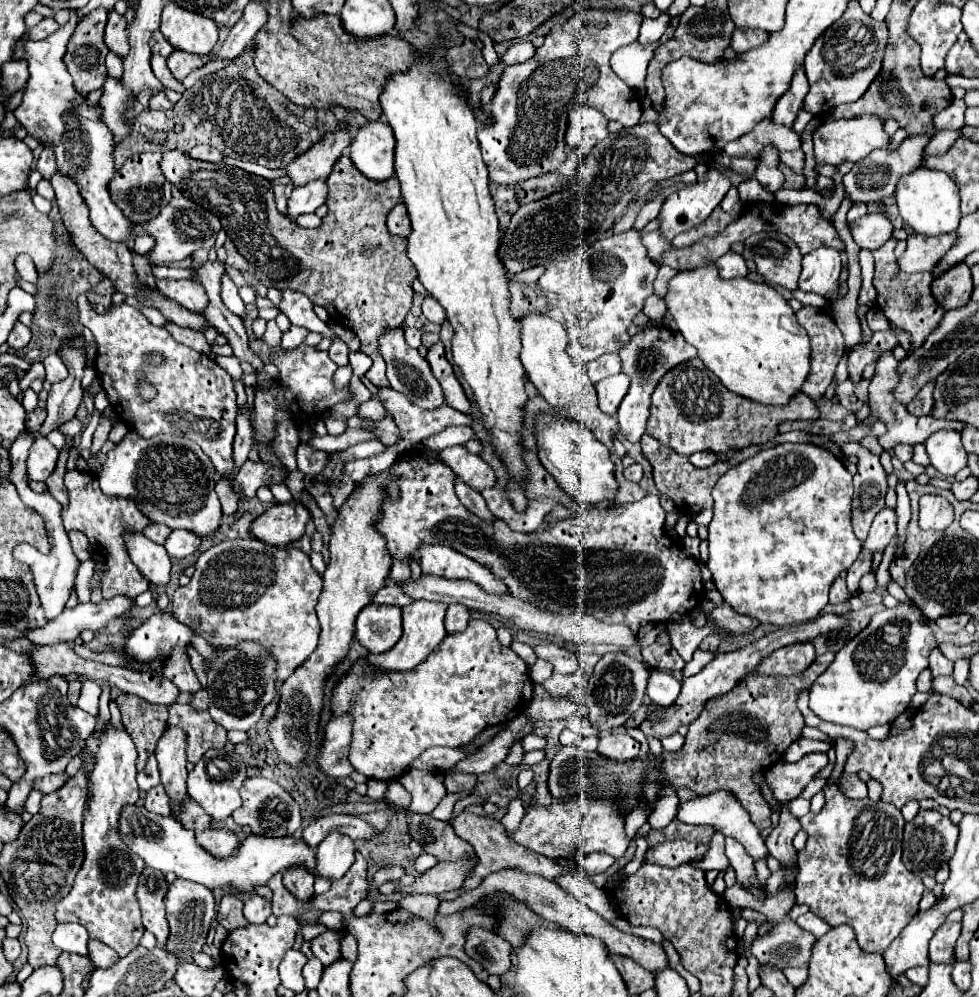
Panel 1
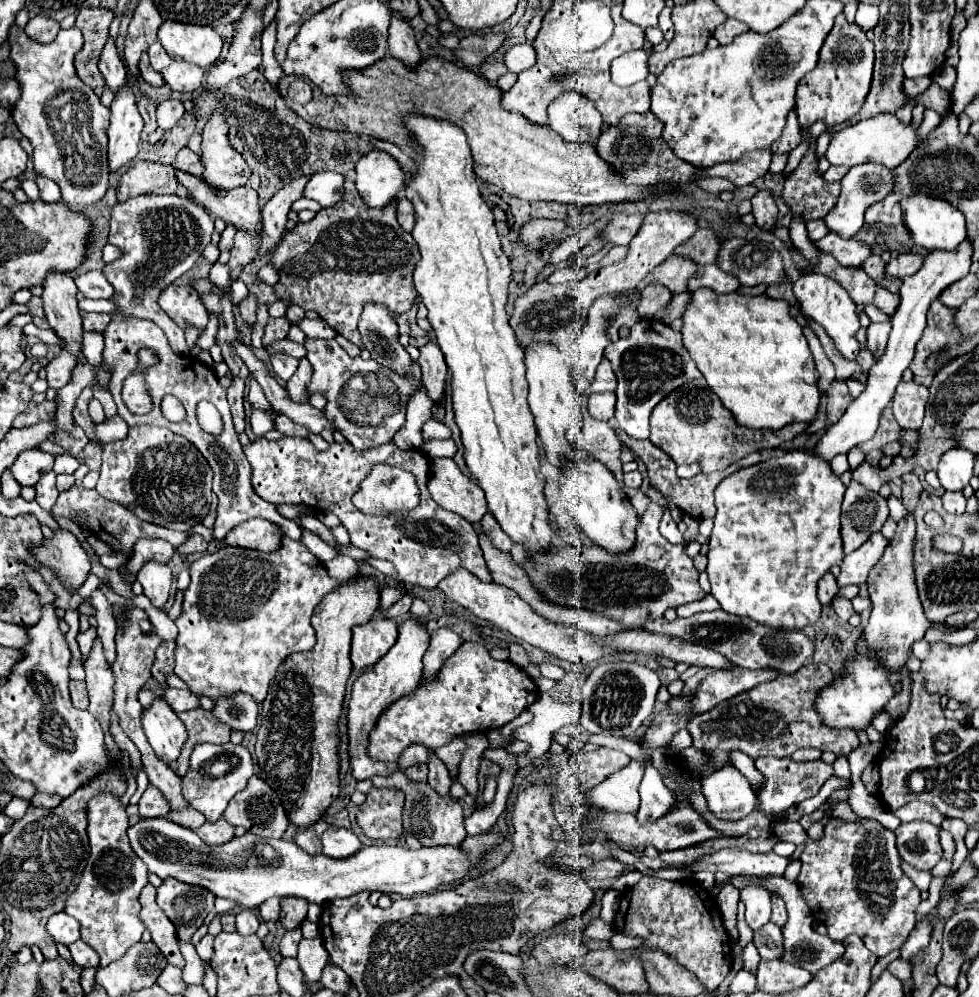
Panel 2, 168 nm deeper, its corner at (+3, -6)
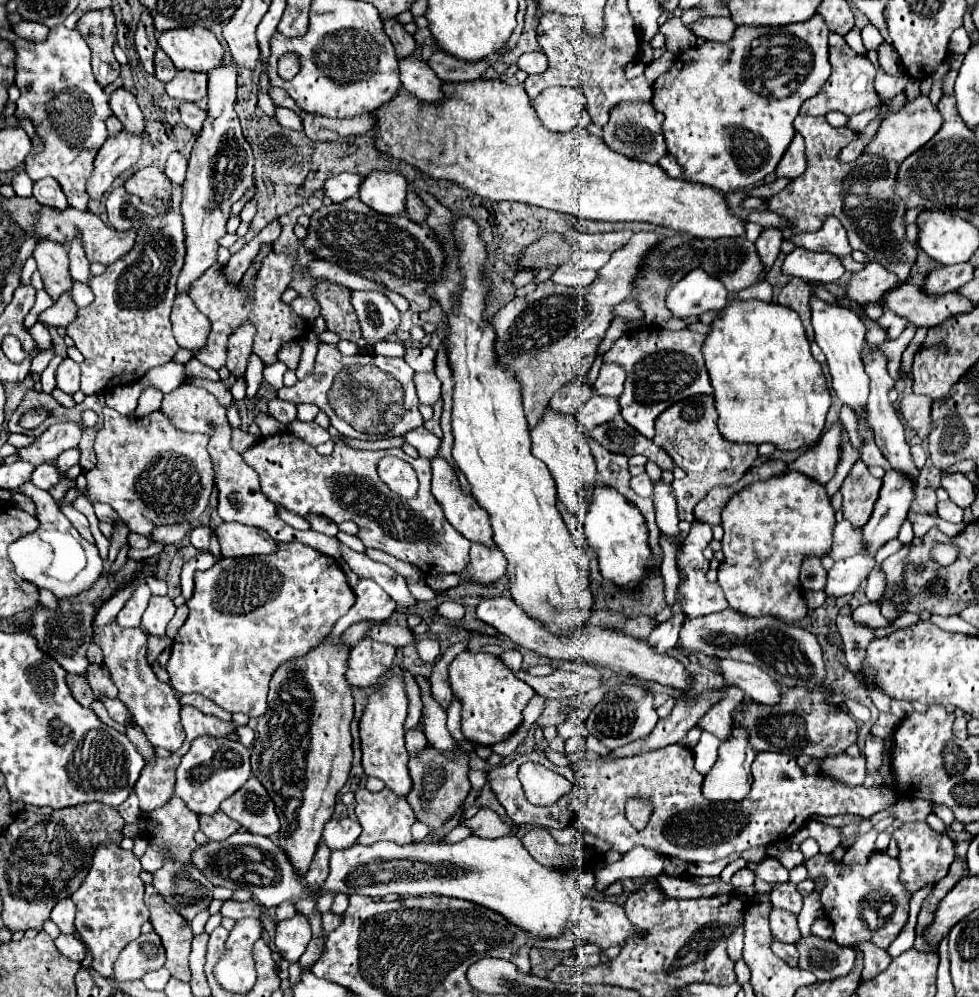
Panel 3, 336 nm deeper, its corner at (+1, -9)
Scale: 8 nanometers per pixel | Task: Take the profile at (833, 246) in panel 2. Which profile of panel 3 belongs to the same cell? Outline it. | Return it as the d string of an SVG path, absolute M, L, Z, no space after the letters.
M795 249L789 253L783 261L781 271L787 277L799 277L815 283L831 283L845 273L839 257L831 253L813 253L807 249Z

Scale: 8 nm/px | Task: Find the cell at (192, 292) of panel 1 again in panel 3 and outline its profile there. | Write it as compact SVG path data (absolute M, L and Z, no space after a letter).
M177 295L171 313L173 333L179 347L197 355L205 345L211 331L211 321L191 303L189 295Z

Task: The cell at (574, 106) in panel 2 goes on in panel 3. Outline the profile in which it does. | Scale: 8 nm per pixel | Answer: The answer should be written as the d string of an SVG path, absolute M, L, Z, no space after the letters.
M547 87L533 99L533 109L543 127L567 133L579 125L587 127L591 117L585 107L585 95L573 87Z

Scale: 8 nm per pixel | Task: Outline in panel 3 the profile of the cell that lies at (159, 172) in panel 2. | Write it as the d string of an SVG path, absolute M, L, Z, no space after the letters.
M145 167L133 173L125 181L125 189L135 193L143 203L171 197L171 181L167 181L161 171L155 171L155 167Z

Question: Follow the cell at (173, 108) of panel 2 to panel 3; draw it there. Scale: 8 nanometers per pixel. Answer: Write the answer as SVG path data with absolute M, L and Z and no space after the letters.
M181 103L179 111L181 111L181 121L191 129L191 133L197 133L199 135L201 127L203 127L203 121L207 117L207 111L203 111L195 103Z

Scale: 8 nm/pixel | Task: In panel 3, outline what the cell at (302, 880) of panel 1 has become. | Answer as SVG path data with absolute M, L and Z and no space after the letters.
M297 913L293 919L277 923L275 947L285 961L297 963L299 957L305 953L309 941L311 941L311 927L307 919L303 919L303 915Z

